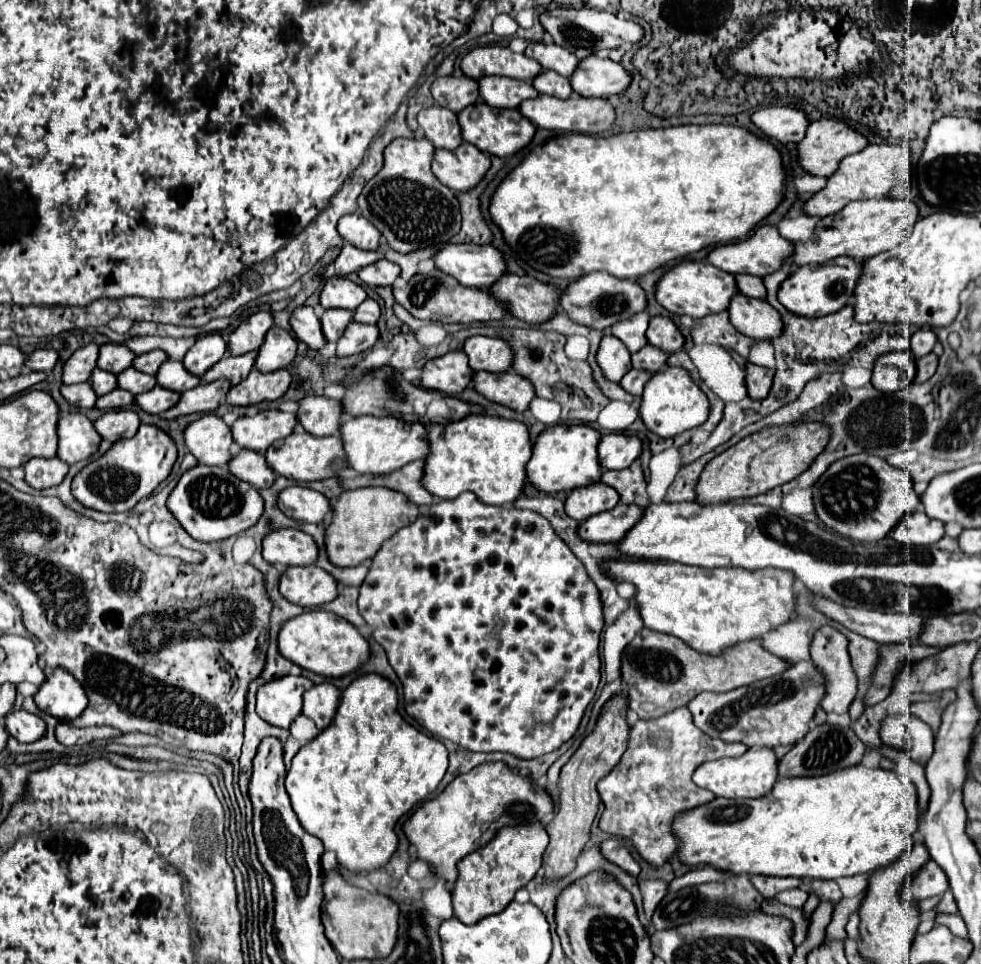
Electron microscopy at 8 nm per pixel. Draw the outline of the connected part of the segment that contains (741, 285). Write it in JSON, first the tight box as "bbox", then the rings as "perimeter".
{"bbox":[737,274,765,298],"perimeter":[[[737,274],[737,288],[753,298],[765,298],[765,286],[763,280],[759,276],[751,276],[751,274]]]}

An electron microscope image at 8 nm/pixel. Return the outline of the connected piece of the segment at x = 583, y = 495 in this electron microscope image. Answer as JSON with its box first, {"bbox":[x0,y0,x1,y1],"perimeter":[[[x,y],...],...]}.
{"bbox":[565,482,619,522],"perimeter":[[[597,482],[595,486],[571,490],[565,500],[565,510],[573,520],[581,522],[593,514],[613,510],[617,504],[619,504],[619,494],[611,486]]]}

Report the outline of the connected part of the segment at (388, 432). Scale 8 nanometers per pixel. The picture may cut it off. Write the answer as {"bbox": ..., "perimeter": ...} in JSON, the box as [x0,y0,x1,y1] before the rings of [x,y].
{"bbox":[341,416,429,474],"perimeter":[[[357,416],[341,424],[343,448],[349,466],[361,474],[387,474],[403,468],[407,462],[425,460],[429,454],[429,432],[419,422],[403,422],[393,416]]]}

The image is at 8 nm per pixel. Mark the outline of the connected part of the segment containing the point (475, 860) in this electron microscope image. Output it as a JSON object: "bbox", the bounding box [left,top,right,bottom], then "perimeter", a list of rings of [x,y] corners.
{"bbox":[453,824,549,924],"perimeter":[[[541,824],[535,826],[507,826],[491,844],[471,852],[459,862],[459,878],[453,888],[453,916],[463,924],[473,924],[487,914],[497,914],[515,896],[515,892],[527,886],[541,868],[541,854],[549,844],[549,836]]]}

